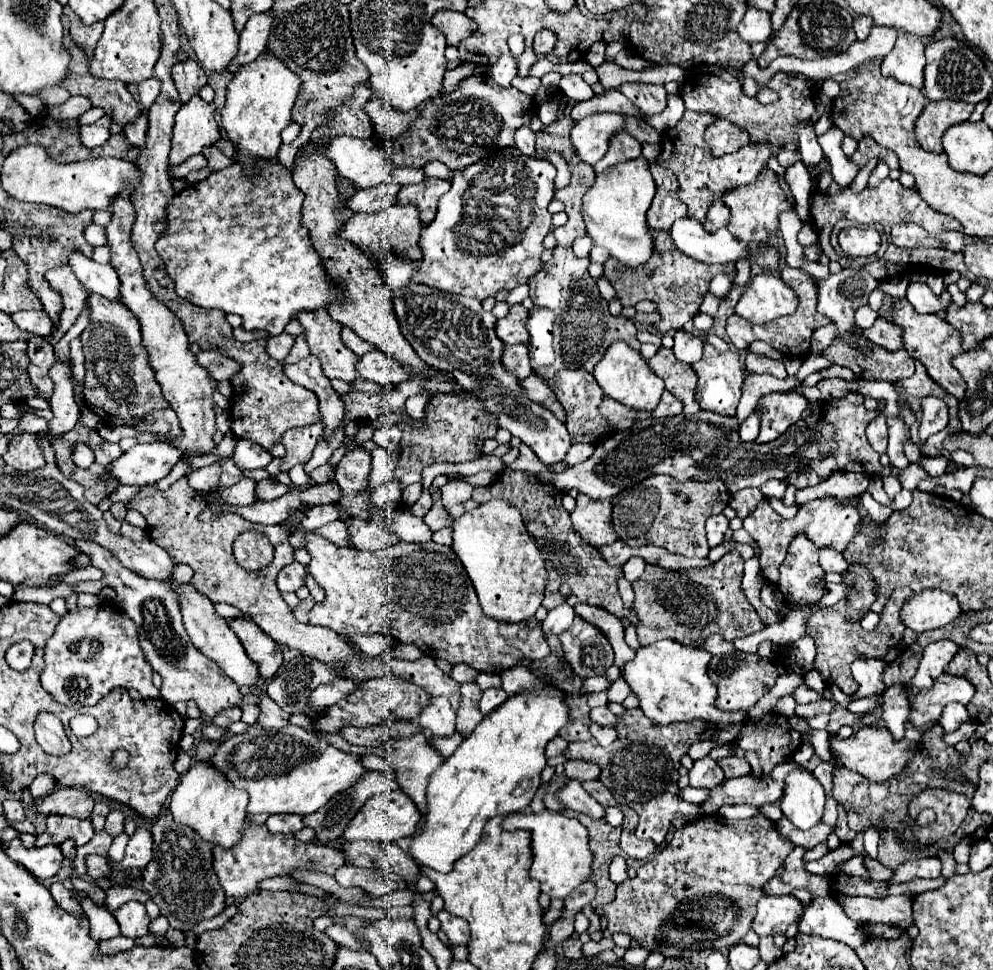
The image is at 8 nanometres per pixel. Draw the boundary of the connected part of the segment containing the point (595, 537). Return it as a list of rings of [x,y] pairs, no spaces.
[[[583,493],[577,495],[577,505],[571,513],[571,521],[575,531],[583,537],[593,547],[599,545],[609,545],[617,541],[613,523],[611,523],[611,507],[613,503],[601,501],[601,499],[591,499]]]

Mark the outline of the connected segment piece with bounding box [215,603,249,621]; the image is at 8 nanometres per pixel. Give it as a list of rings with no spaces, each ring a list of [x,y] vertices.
[[[215,603],[215,609],[217,609],[217,613],[219,613],[221,617],[225,617],[227,621],[231,621],[231,619],[235,619],[235,617],[245,617],[245,619],[249,619],[249,617],[247,617],[247,615],[243,615],[237,607],[231,607],[231,605]]]

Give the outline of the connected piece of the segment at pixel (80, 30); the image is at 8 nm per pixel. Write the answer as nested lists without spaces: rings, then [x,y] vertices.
[[[65,7],[65,15],[71,19],[71,39],[83,47],[83,51],[87,53],[87,59],[93,59],[93,51],[95,45],[103,33],[103,23],[93,23],[93,25],[85,25],[69,7]]]

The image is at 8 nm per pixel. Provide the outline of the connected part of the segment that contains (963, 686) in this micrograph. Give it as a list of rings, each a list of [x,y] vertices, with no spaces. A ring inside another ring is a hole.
[[[943,673],[935,687],[919,691],[915,697],[909,697],[909,723],[913,727],[925,729],[929,723],[937,723],[941,711],[947,703],[967,705],[975,693],[975,687],[963,677],[951,677]]]

